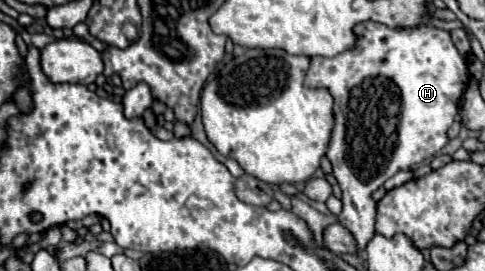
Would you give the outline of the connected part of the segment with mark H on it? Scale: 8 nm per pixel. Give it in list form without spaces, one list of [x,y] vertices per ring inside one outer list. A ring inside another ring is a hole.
[[[366,21],[354,27],[356,45],[336,57],[310,57],[306,87],[322,87],[334,97],[334,127],[328,141],[326,157],[332,163],[332,173],[342,189],[344,209],[338,215],[340,223],[356,237],[360,251],[374,235],[376,201],[372,199],[386,179],[398,171],[408,171],[424,159],[432,159],[448,143],[448,129],[458,115],[458,103],[468,83],[468,61],[454,47],[450,33],[432,25],[390,29],[382,23]]]

